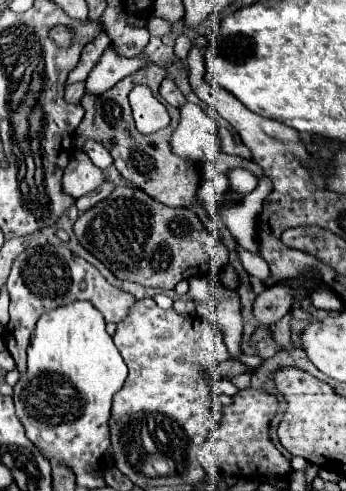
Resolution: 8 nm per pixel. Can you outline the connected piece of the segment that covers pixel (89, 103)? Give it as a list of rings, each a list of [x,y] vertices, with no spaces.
[[[146,66],[140,68],[136,74],[130,74],[126,78],[122,78],[112,90],[108,90],[106,94],[100,96],[90,96],[84,94],[82,98],[82,106],[86,110],[82,124],[76,128],[74,132],[74,146],[76,150],[82,150],[84,142],[94,140],[100,142],[104,148],[110,150],[112,158],[114,158],[114,166],[120,170],[120,174],[130,182],[136,184],[136,188],[144,190],[148,196],[158,198],[162,204],[168,204],[168,200],[184,200],[184,206],[196,206],[196,188],[200,184],[200,166],[196,162],[188,162],[182,160],[178,156],[172,154],[170,150],[170,136],[176,130],[176,124],[180,120],[180,112],[174,106],[166,106],[172,122],[164,128],[164,132],[154,132],[154,134],[140,134],[134,126],[134,118],[132,118],[132,110],[128,104],[128,94],[134,86],[144,84],[152,90],[152,94],[158,94],[158,86],[164,80],[164,68],[160,66]]]

